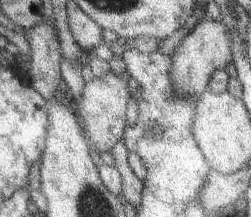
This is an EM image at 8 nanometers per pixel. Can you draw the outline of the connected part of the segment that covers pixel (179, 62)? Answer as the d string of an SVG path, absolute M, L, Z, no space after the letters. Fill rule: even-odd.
M206 17L199 20L175 49L170 77L178 95L201 94L207 90L213 74L232 62L232 38L228 26L221 19Z

